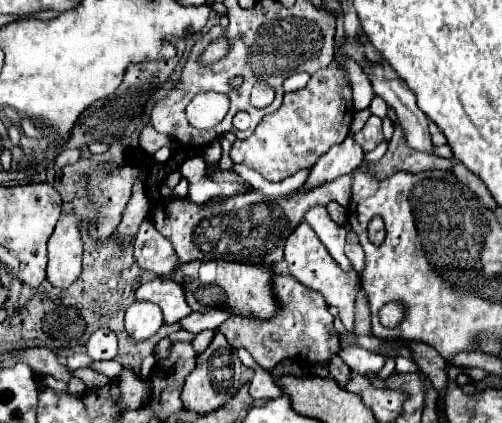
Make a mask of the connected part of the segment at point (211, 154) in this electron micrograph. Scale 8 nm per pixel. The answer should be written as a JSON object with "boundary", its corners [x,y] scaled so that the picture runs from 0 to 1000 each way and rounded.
{"boundary":[[[428,331],[418,343],[408,348],[408,357],[404,362],[404,376],[412,390],[430,392],[442,366],[442,350],[434,331]]]}

